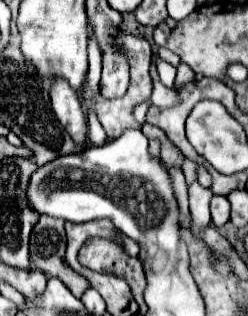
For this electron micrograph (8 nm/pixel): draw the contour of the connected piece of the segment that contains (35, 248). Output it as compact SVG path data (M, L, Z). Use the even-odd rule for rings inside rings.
M40 216L30 234L30 260L46 276L60 278L68 286L68 290L76 298L80 298L92 286L82 274L74 272L68 266L68 262L64 260L64 252L66 252L64 220Z

